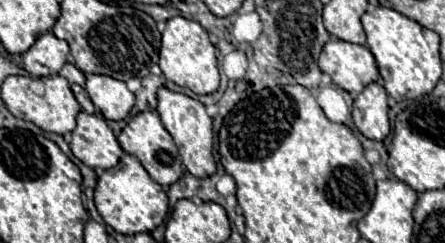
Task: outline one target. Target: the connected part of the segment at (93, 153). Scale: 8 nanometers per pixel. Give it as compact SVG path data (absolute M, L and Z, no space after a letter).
M78 114L78 126L72 130L72 154L90 168L114 168L124 150L104 118L96 114Z

